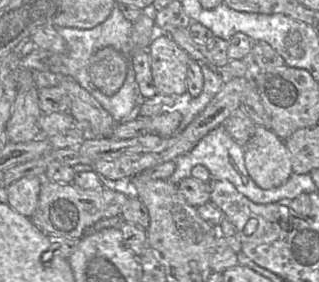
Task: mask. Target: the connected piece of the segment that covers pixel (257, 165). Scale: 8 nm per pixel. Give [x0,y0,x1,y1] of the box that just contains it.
[244,125,293,189]

